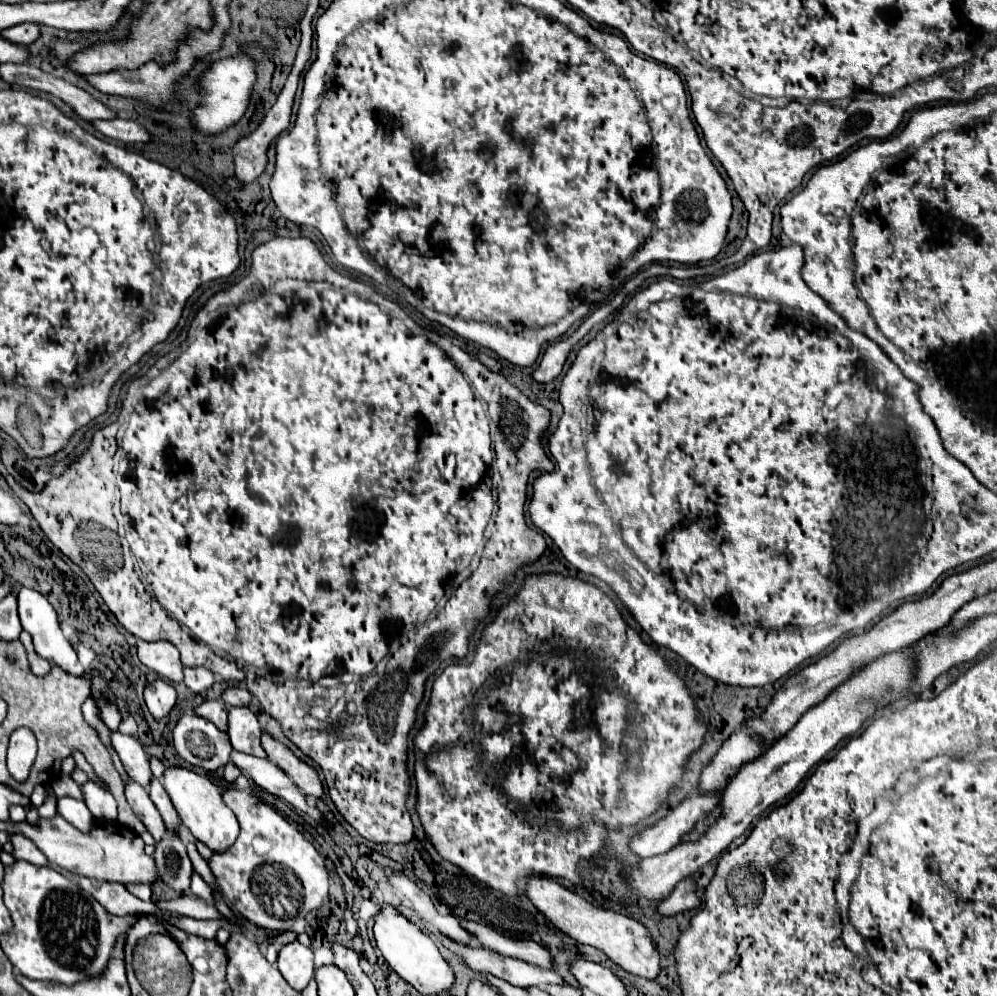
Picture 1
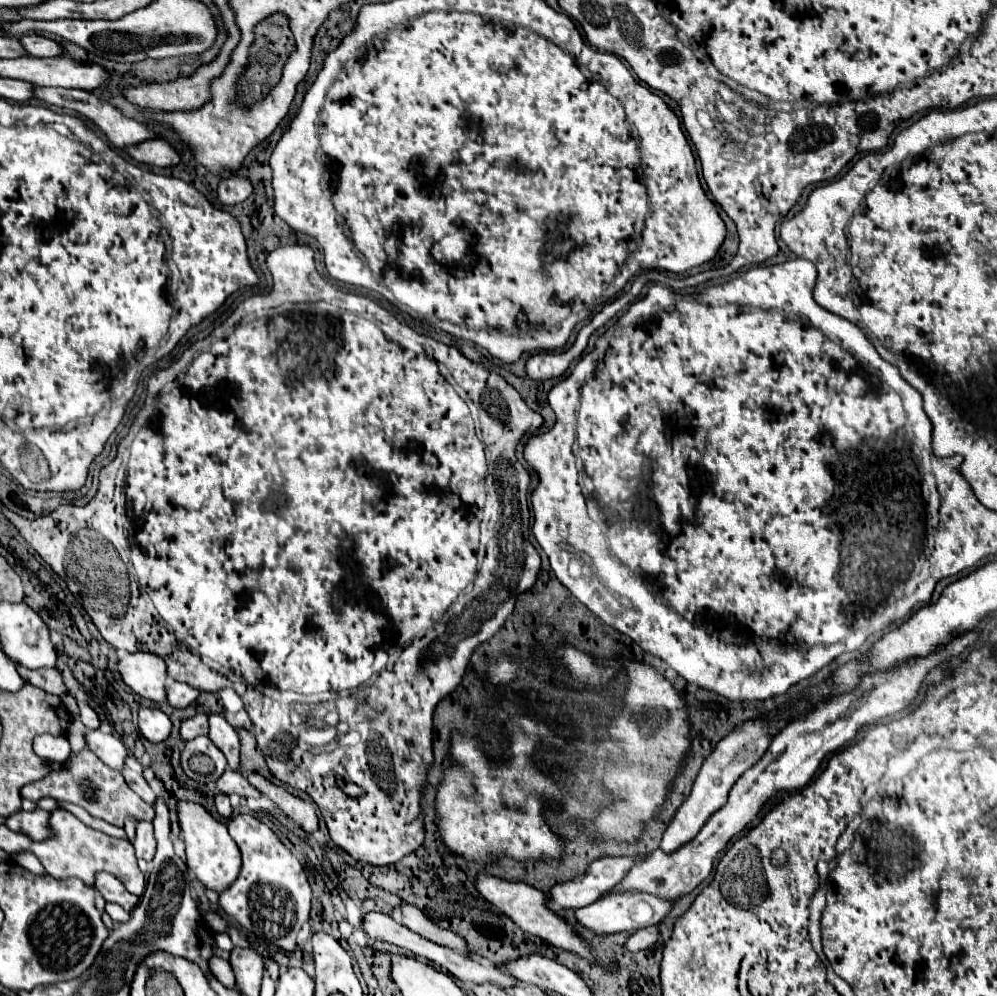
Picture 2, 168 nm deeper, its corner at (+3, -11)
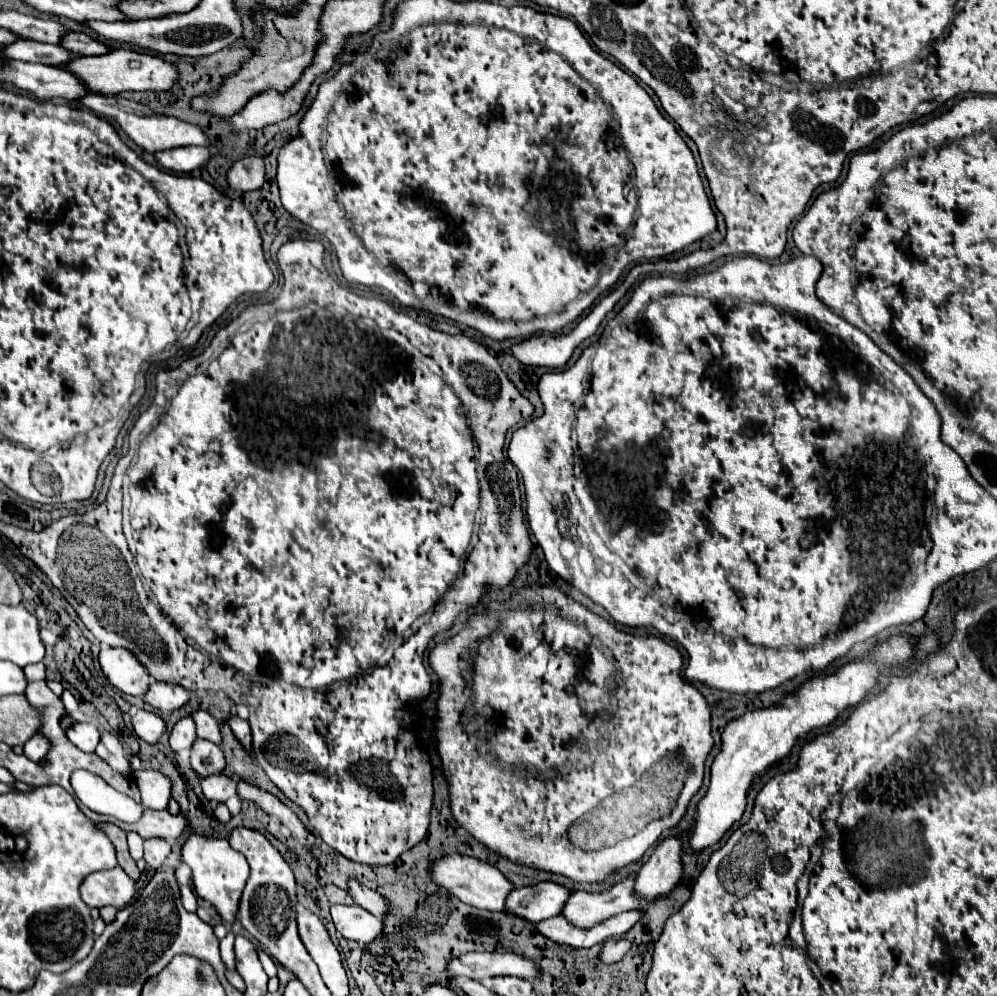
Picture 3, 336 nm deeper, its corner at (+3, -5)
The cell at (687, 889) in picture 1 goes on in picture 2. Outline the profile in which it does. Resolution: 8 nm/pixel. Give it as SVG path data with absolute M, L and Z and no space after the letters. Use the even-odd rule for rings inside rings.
M651 925L651 927L647 927L647 929L639 929L637 933L633 933L633 935L625 941L625 949L631 951L631 953L637 953L637 951L649 949L657 939L659 939L659 927L657 927L657 925Z

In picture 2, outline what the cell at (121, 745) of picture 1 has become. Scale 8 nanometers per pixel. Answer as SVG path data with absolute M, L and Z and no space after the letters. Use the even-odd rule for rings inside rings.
M95 729L95 731L85 733L85 745L89 751L99 755L99 759L103 763L107 763L109 767L115 767L115 769L123 767L123 759L127 757L127 749L119 737L105 735L99 729Z

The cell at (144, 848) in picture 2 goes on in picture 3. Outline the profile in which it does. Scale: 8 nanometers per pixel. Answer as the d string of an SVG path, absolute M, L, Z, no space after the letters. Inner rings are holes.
M151 837L151 841L145 841L145 861L151 869L159 869L163 861L169 857L171 845L167 841L159 841L159 837Z

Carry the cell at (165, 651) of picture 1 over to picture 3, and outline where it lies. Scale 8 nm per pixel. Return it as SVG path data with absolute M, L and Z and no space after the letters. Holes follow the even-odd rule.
M103 645L99 653L99 661L101 661L103 673L117 689L129 695L145 697L151 683L151 675L129 649L123 649L123 647L115 649L115 647Z

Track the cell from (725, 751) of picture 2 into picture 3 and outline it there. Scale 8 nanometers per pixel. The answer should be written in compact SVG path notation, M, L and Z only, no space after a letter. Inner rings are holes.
M677 833L663 839L655 847L647 863L643 863L635 883L635 889L641 897L655 899L667 895L679 883L683 875L683 863L681 863L681 855L685 851L683 837L685 833Z

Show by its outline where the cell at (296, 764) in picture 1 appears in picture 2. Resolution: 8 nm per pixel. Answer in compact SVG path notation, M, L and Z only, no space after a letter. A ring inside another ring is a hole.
M249 773L247 781L265 797L269 797L291 821L295 821L303 831L313 833L317 831L317 813L315 807L311 803L305 803L297 797L293 797L291 793L287 793L283 787L273 785L271 781L267 781L263 775L259 773Z

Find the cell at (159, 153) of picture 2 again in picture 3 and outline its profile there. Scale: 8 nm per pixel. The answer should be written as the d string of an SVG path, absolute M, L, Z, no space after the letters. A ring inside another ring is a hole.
M187 145L187 147L179 147L179 149L159 151L153 155L165 169L171 169L177 173L187 173L187 171L193 171L193 169L205 165L205 161L209 159L209 149Z

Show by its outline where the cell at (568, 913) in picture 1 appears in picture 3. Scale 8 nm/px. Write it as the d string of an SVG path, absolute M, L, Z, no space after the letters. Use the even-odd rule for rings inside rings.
M459 853L437 859L431 867L431 875L435 883L445 887L451 895L459 897L463 903L479 909L489 909L489 911L505 911L505 897L515 889L515 885L497 867Z

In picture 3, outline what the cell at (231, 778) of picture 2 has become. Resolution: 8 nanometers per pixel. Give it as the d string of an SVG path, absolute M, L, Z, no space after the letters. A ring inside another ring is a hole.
M219 773L219 775L209 775L201 781L203 787L203 795L211 801L219 801L225 803L229 797L237 795L237 781L233 781L231 777Z

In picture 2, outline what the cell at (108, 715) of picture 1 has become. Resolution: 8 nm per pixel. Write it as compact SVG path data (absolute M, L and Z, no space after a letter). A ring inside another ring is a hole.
M77 699L77 703L79 703L79 719L83 721L83 725L87 727L87 729L99 729L99 717L97 717L97 713L85 703L85 701L79 701Z

